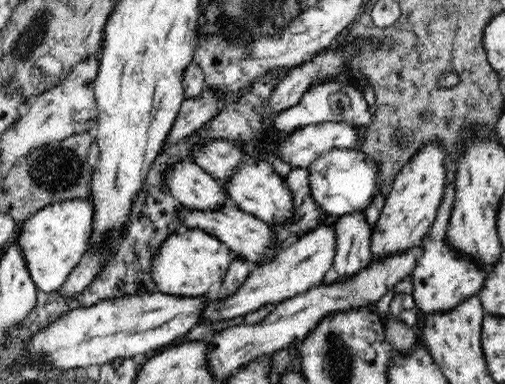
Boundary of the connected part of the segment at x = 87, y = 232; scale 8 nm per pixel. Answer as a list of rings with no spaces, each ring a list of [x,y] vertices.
[[[81,198],[59,201],[44,206],[22,224],[22,234],[17,238],[17,243],[21,245],[29,275],[35,286],[43,292],[60,290],[89,249],[94,230],[93,203],[89,199]]]

